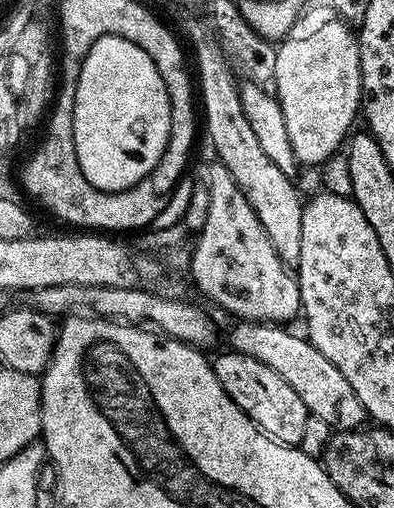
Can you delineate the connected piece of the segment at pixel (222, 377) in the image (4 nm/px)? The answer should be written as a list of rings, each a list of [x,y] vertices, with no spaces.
[[[227,350],[212,366],[224,393],[232,397],[232,401],[246,416],[257,425],[264,434],[278,443],[289,447],[297,447],[304,437],[304,425],[310,416],[309,409],[300,401],[300,396],[292,390],[292,385],[280,377],[280,373],[272,373],[268,365],[256,361],[239,351]]]

